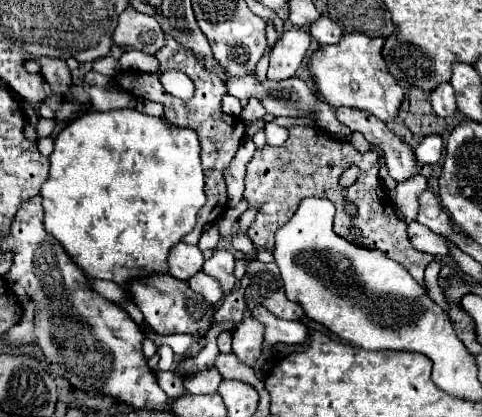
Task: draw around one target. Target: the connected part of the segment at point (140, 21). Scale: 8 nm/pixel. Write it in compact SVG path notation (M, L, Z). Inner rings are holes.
M134 7L124 9L112 39L124 51L136 49L150 55L164 47L164 33L160 29L160 23L150 15L134 11Z

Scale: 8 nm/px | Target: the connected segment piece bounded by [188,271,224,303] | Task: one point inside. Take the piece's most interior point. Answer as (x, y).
(207, 287)

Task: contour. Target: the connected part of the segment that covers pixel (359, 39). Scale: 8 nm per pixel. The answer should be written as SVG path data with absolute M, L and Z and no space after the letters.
M344 33L338 45L322 45L320 49L316 49L310 61L310 75L316 81L318 91L324 95L324 101L332 107L344 105L366 111L384 123L394 121L404 101L404 91L386 69L382 47L382 37Z

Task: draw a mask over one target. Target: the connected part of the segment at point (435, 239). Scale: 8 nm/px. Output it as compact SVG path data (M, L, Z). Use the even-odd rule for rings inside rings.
M418 221L408 223L408 235L412 245L418 251L430 253L430 255L448 255L448 243L444 237L436 235L434 231L428 231L428 227L420 225Z

